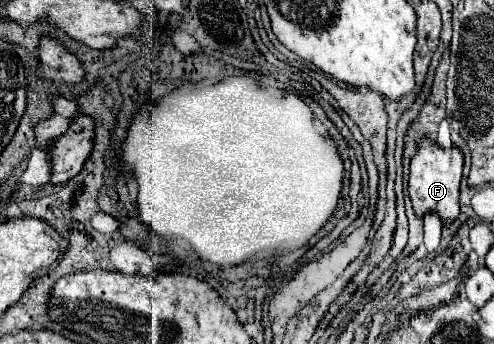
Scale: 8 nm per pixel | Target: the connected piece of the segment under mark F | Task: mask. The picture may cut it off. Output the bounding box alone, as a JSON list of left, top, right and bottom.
[407,138,463,222]

